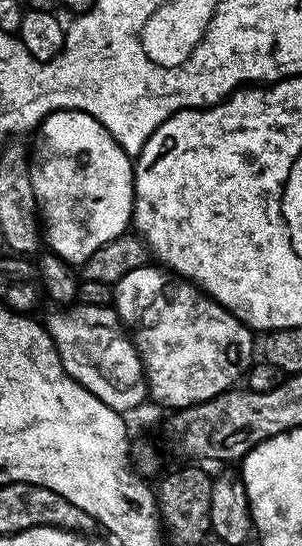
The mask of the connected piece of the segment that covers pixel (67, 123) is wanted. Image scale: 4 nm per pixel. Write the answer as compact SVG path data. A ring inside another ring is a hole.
M54 111L43 121L42 126L37 128L36 136L37 135L38 140L35 141L34 147L32 143L30 176L32 177L32 189L36 193L36 201L38 202L40 223L44 228L45 246L49 248L53 254L64 257L64 261L81 265L86 262L88 257L92 257L92 253L96 253L102 245L108 245L108 241L127 234L134 214L134 164L131 156L126 155L122 146L110 136L108 129L104 129L104 125L100 125L100 121L96 121L96 117L92 117L83 111Z

